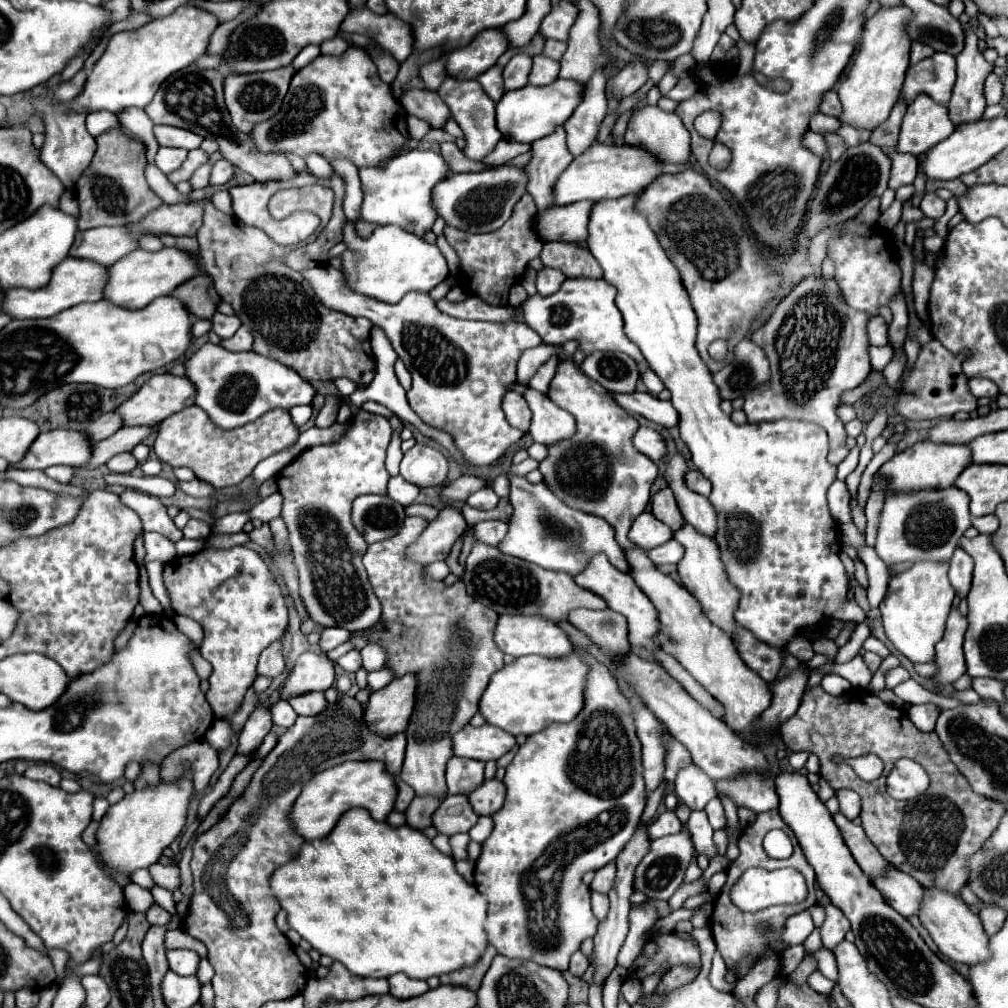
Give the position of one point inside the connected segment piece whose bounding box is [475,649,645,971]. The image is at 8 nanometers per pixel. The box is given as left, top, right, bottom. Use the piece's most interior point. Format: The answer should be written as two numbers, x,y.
576,791

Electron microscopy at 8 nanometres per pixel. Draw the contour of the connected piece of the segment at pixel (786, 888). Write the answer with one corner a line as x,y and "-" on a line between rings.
747,869
731,889
731,903
743,911
759,911
807,897
805,879
795,869

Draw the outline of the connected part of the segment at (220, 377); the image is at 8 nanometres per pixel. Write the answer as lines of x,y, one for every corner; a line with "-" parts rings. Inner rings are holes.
205,343
197,349
187,361
187,377
197,387
195,403
211,417
215,425
221,429
235,429
255,421
271,409
291,409
295,405
309,405
315,387
309,381
303,381
295,369
271,359
263,357
255,351
227,351
221,345

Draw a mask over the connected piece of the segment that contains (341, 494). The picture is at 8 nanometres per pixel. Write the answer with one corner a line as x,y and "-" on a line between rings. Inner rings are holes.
359,411
353,417
353,427
335,445
317,445
303,451
277,475
277,487
283,495
281,517
289,529
289,543
299,569
299,595
307,605
313,621
323,627
343,627
347,631
363,631
373,627
381,617
381,605
371,589
361,557
367,543
351,525
351,503
357,495
386,494
389,473
385,469
385,451
391,441
391,425
383,415

